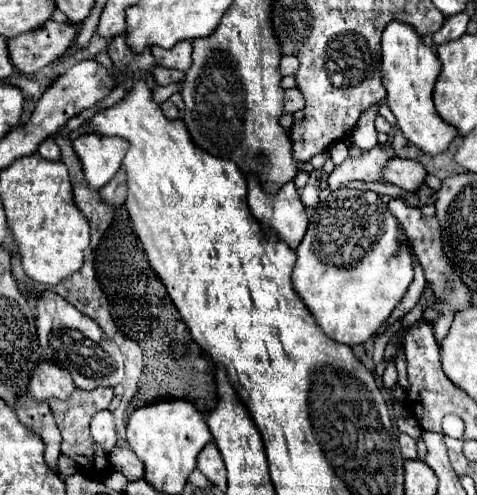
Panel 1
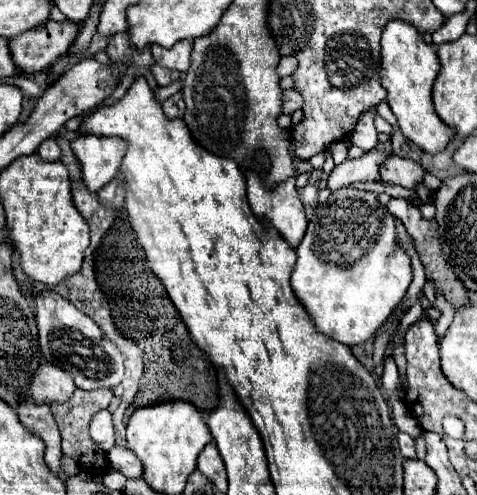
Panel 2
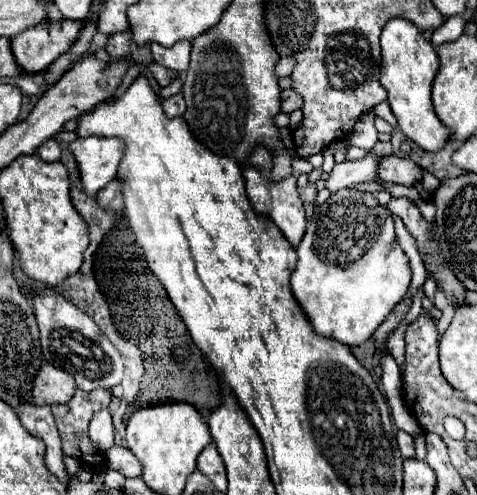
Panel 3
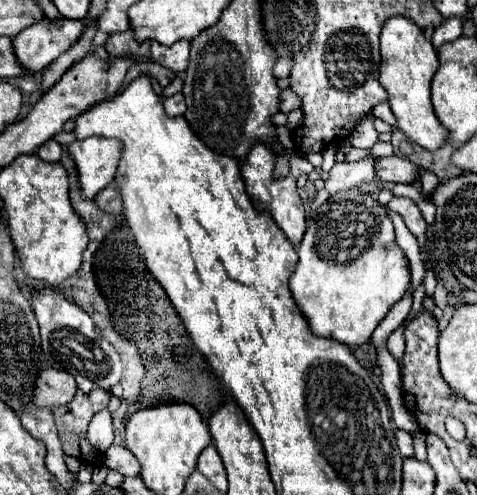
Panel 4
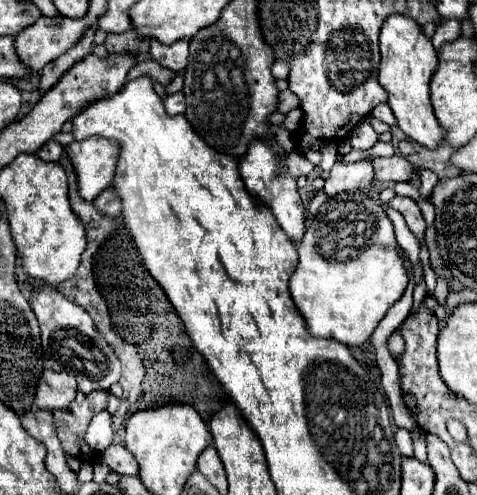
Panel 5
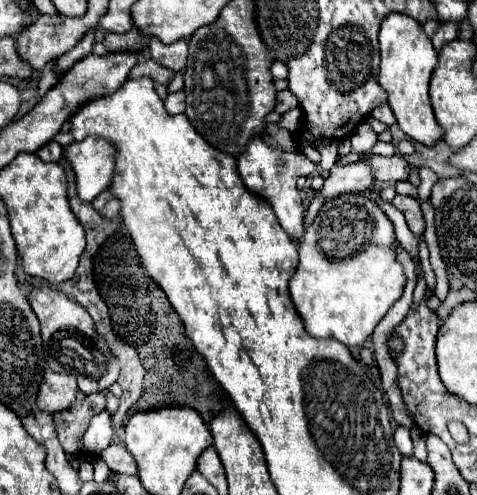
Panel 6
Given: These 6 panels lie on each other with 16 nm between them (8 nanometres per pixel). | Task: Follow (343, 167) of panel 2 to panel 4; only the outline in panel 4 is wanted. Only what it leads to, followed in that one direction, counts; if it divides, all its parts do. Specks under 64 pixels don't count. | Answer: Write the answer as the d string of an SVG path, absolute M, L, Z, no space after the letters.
M366 156L358 162L340 162L334 164L330 178L326 180L326 190L330 194L336 194L338 190L368 184L374 178L376 178L376 156Z

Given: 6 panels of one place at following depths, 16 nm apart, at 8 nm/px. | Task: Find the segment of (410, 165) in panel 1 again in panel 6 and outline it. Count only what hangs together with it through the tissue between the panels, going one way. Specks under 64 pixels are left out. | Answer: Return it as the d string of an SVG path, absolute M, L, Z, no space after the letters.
M368 156L366 162L374 170L374 180L378 182L398 182L398 180L408 180L410 176L410 164L406 162L404 156Z

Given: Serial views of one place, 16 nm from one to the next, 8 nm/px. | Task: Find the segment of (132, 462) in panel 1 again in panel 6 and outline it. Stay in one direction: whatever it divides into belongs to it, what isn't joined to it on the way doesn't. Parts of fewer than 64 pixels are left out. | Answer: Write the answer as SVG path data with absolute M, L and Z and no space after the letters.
M110 444L100 458L110 466L112 472L120 472L120 474L138 474L138 466L136 460L132 458L132 454L122 446L122 444Z

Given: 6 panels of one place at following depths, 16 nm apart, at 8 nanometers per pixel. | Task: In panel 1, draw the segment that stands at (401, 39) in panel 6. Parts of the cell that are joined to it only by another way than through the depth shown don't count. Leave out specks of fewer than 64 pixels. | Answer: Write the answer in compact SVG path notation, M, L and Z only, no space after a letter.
M390 22L382 34L382 84L386 88L386 104L398 120L398 128L410 144L422 152L436 156L448 152L450 144L458 136L458 130L446 124L434 108L432 92L440 76L440 62L414 28L400 22Z

